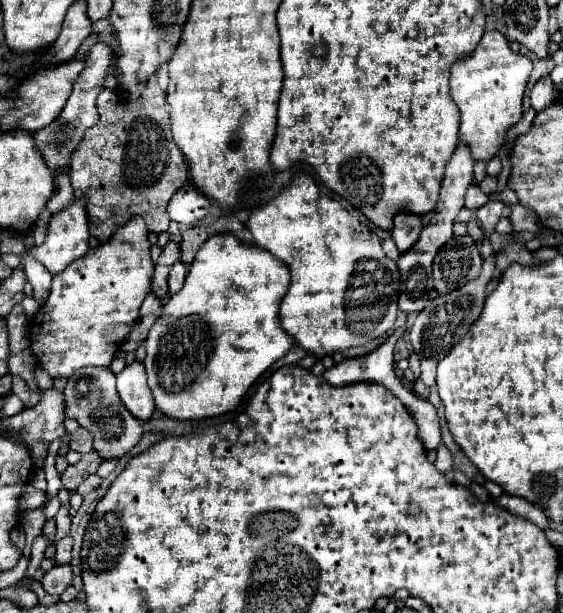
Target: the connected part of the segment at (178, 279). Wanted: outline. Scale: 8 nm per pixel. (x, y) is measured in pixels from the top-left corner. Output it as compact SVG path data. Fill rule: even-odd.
M175 262L173 268L171 268L171 274L169 274L169 292L175 294L183 288L185 284L185 276L187 276L187 268L183 262Z

